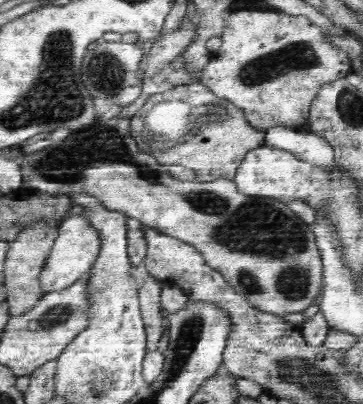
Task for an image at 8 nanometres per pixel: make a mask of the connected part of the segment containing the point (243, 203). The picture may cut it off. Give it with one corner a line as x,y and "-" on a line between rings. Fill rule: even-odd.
113,117
110,118
110,120
100,122
100,126
98,126
98,124
94,126
94,123
92,123
77,131
72,131
65,140
53,140
50,146
40,151
30,154
21,154
19,156
24,189
30,187
30,190
34,189
38,192
49,194
49,196
68,195
72,192
86,193
90,196
96,197
102,202
106,209
127,213
128,217
140,221
142,227
154,228
163,234
191,244
198,249
198,252
201,253
208,266
224,275
228,284
230,284
238,294
245,296
245,299
250,303
250,306
257,308
262,312
284,317
286,314
292,314
292,312
306,310
308,306
312,306
312,304
316,302
316,298
318,298
320,293
323,292
323,260
319,252
319,247
315,241
313,226
306,224
300,216
297,216
284,200
268,200
268,197
264,198
264,200
260,200
260,196
244,195
238,191
235,181
230,180
227,177
217,177
216,180
211,181
183,181
174,178
168,172
167,165
160,165
151,154
138,150
136,144
136,137
132,136
131,133
131,117

